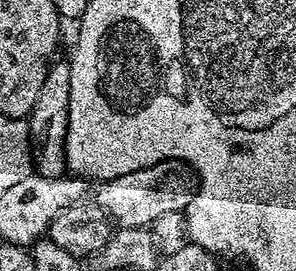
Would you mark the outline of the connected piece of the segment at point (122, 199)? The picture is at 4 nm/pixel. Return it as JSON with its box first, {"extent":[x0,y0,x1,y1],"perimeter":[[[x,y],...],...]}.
{"extent":[93,161,193,228],"perimeter":[[[158,161],[149,167],[141,167],[129,175],[117,175],[116,177],[106,178],[103,185],[93,193],[94,204],[98,205],[103,213],[106,213],[110,220],[118,228],[143,228],[154,226],[155,222],[161,219],[161,215],[170,212],[183,213],[187,204],[191,202],[193,192],[193,173],[188,166],[181,161]]]}

